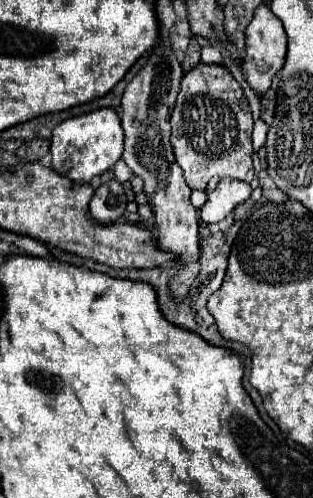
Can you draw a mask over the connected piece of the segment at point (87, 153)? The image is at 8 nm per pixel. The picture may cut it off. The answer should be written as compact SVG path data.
M99 108L81 116L67 118L55 126L53 136L51 136L51 158L53 158L51 166L57 174L67 176L75 184L91 182L93 176L99 176L105 170L113 168L115 162L121 158L121 154L123 154L123 128L119 126L119 114L115 112L115 108Z

